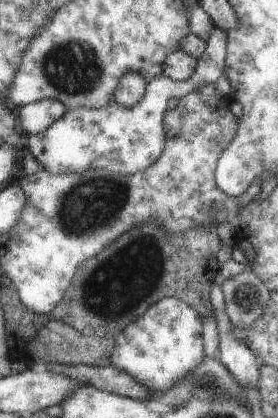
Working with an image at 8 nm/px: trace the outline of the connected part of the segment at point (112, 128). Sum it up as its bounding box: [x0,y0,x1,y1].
[28,26,226,175]

